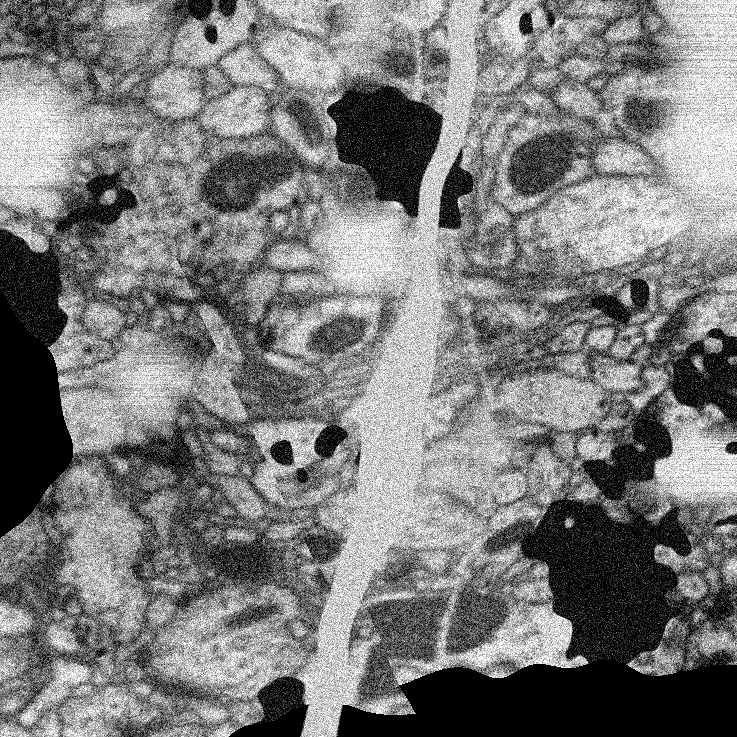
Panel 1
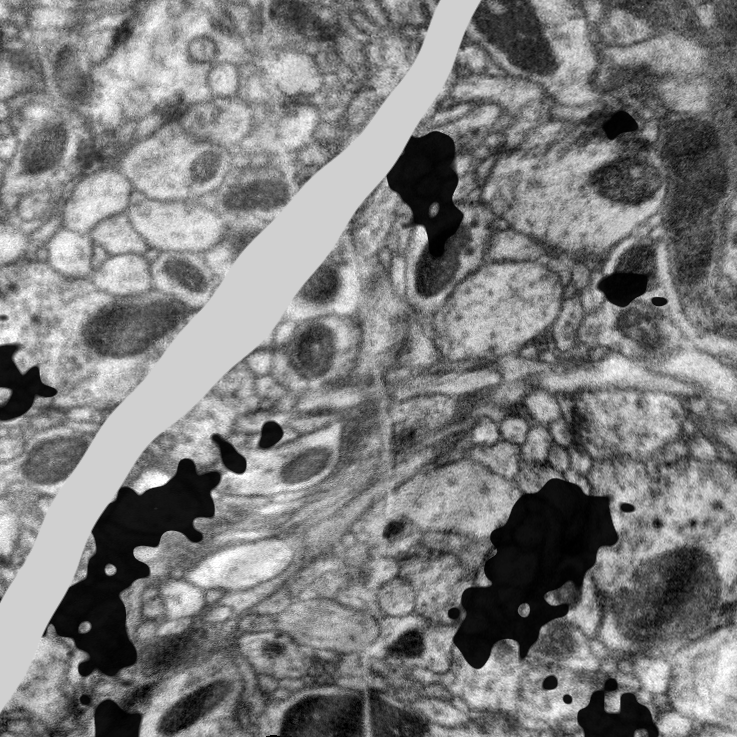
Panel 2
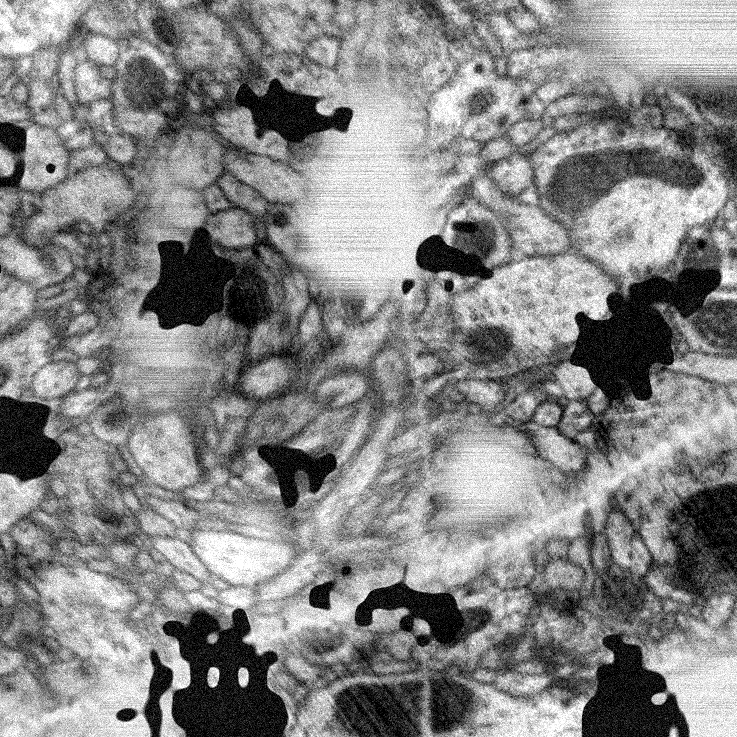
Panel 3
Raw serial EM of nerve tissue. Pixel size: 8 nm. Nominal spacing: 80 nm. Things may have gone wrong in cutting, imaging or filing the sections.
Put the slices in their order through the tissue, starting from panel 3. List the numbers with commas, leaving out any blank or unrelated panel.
3, 1, 2

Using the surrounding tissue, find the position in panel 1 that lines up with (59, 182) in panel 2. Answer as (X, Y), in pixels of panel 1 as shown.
(174, 8)

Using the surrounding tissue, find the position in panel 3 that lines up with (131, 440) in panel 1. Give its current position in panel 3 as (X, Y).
(65, 499)

